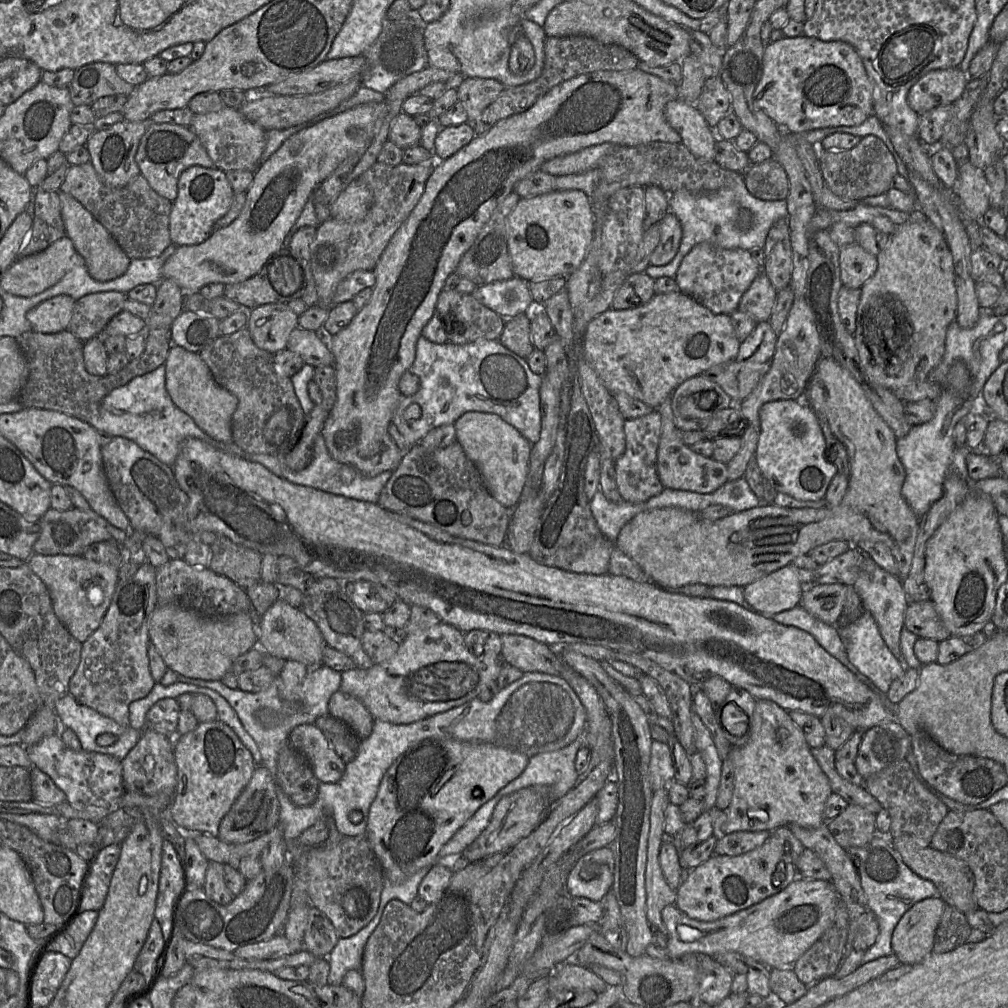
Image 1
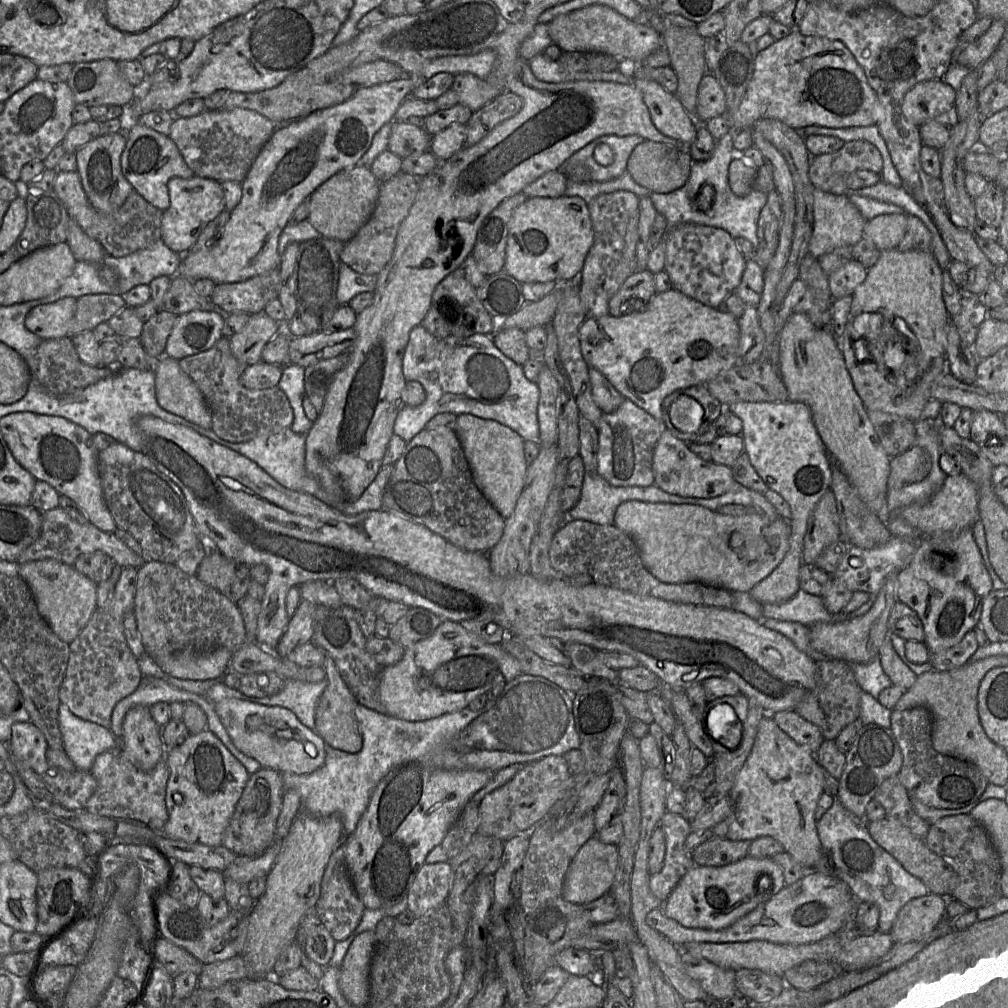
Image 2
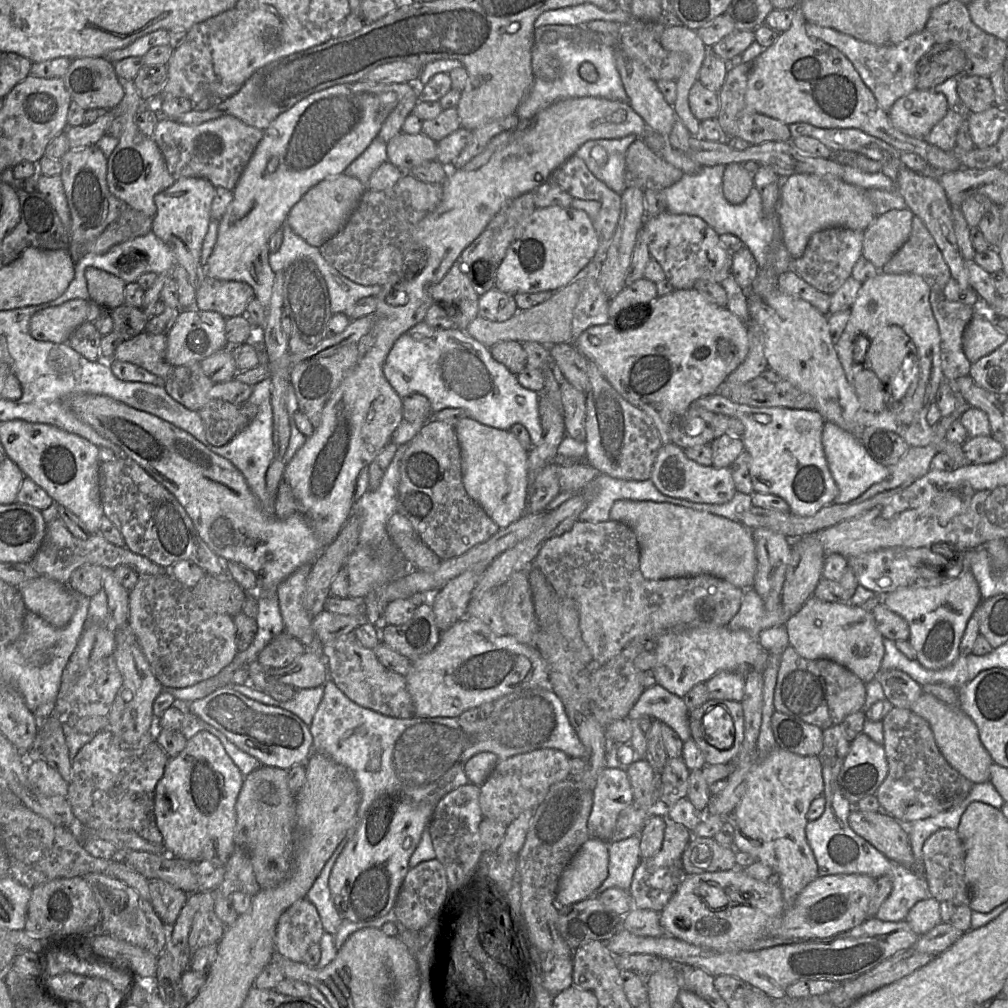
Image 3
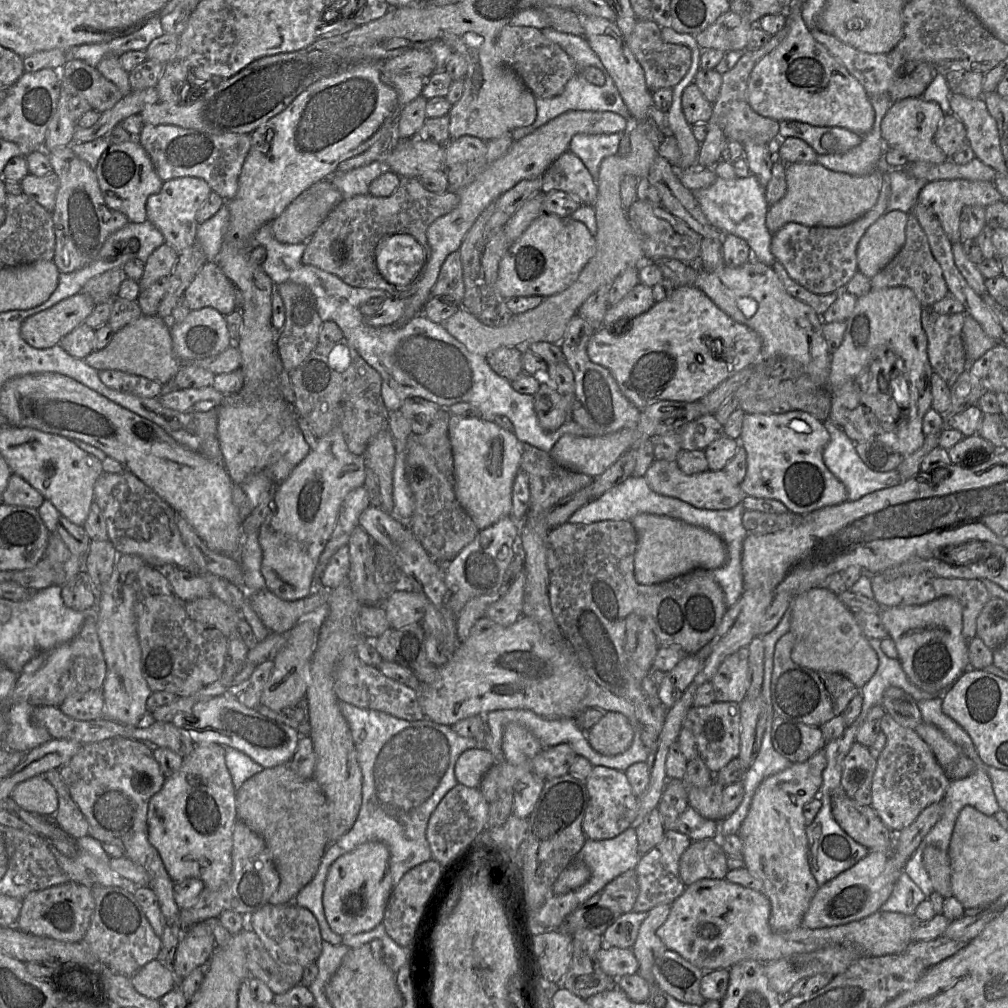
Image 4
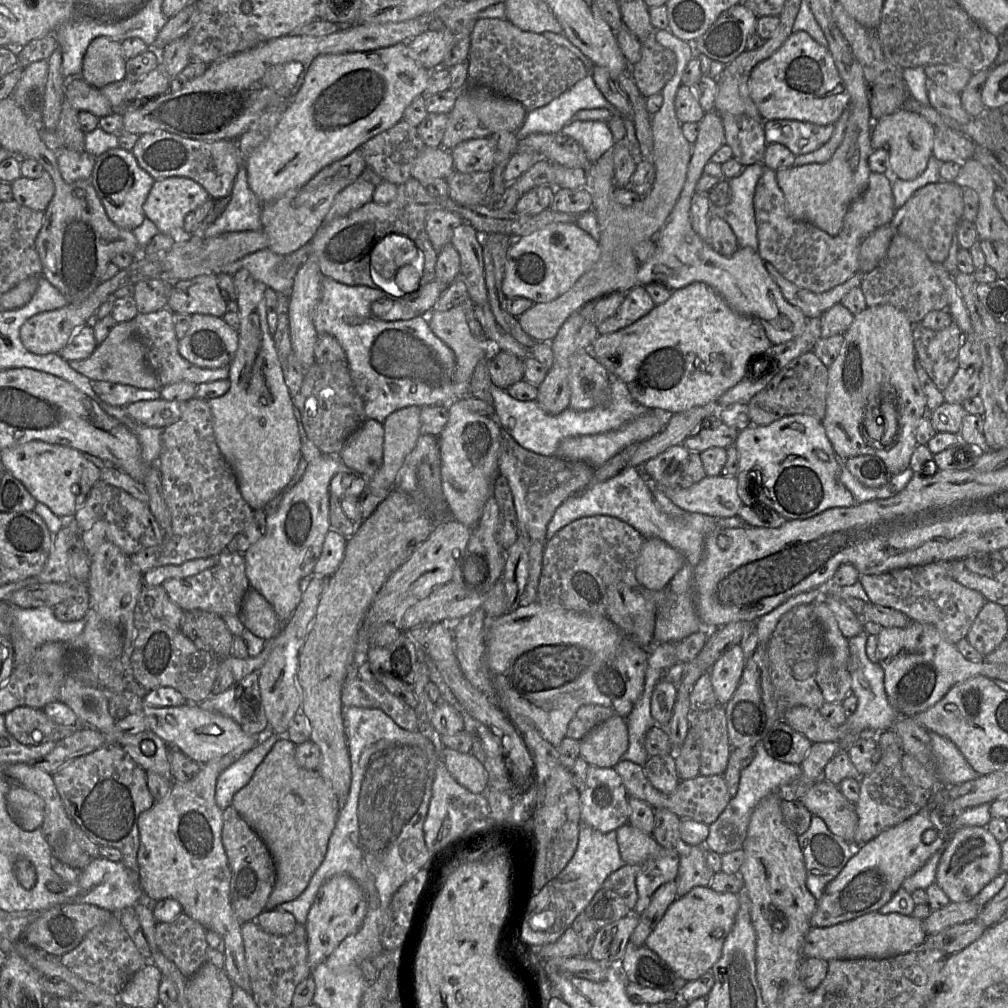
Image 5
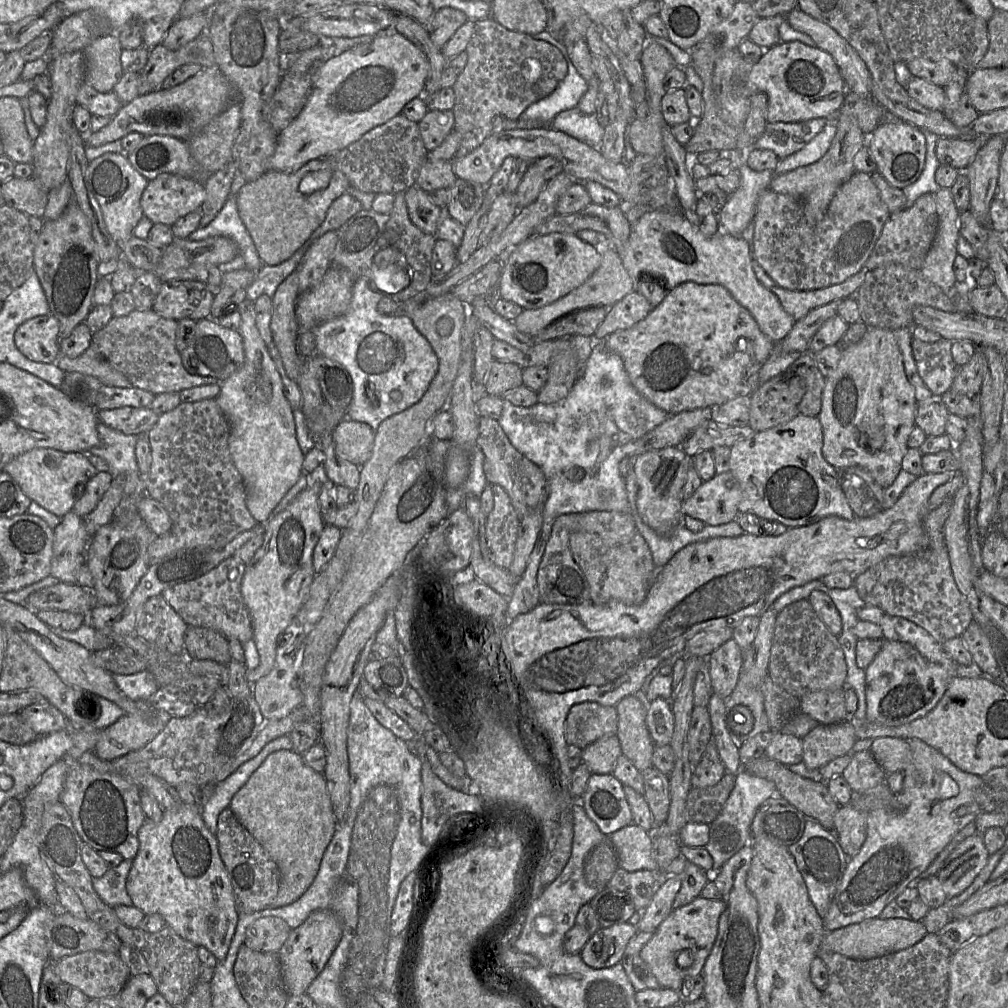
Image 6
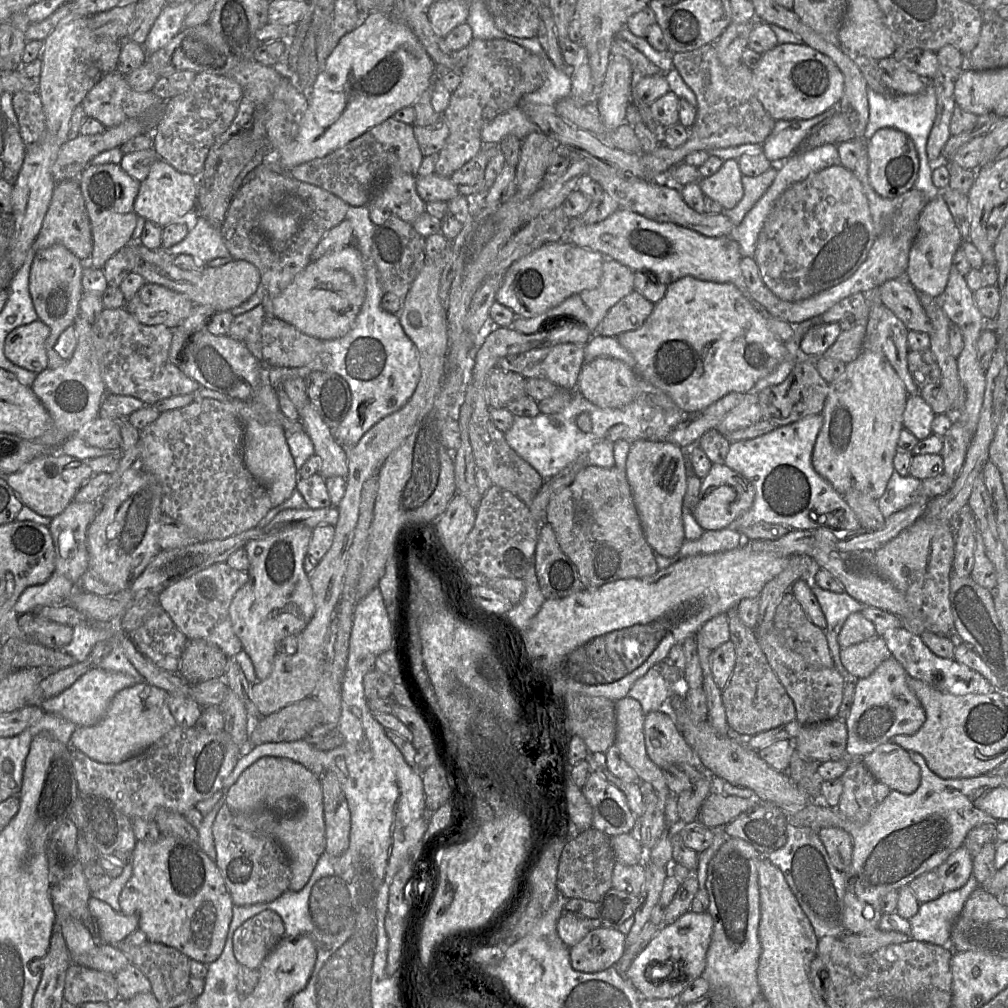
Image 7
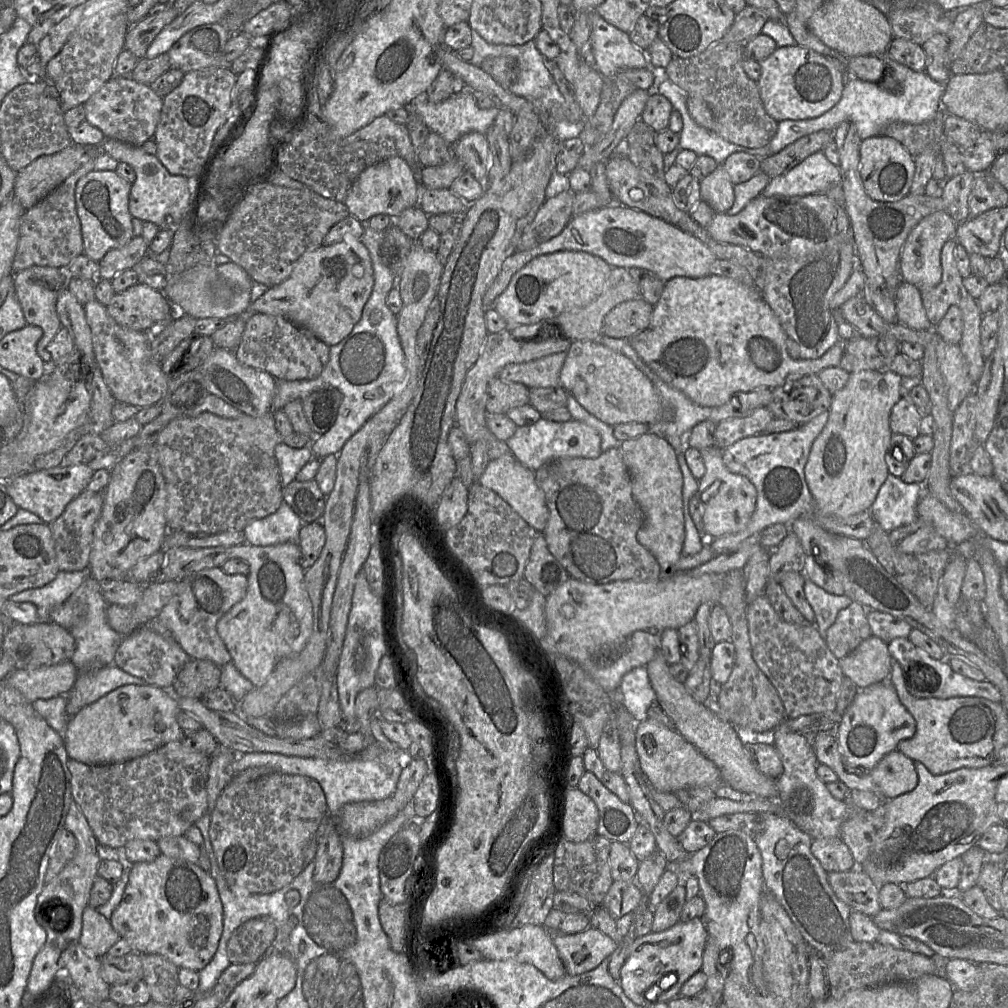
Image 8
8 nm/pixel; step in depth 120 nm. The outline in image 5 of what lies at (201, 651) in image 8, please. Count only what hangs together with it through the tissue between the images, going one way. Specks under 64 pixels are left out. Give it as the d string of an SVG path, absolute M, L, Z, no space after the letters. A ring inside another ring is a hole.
M234 546L232 550L222 552L218 563L214 566L184 579L168 579L162 586L170 599L184 612L199 609L221 617L240 615L244 597L250 587L244 553L236 551Z

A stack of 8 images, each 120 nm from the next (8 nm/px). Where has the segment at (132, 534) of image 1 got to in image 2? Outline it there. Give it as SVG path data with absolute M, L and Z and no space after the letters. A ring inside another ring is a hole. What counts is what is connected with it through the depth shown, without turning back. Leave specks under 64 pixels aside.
M55 559L21 564L18 575L28 585L41 617L60 640L70 644L97 609L98 585L78 572L73 565L63 564Z

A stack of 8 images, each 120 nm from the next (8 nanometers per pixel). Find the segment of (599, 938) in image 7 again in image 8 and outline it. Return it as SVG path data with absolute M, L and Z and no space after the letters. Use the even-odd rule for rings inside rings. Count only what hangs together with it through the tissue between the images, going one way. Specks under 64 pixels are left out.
M588 927L574 934L551 933L566 974L579 975L595 969L618 947L603 932Z

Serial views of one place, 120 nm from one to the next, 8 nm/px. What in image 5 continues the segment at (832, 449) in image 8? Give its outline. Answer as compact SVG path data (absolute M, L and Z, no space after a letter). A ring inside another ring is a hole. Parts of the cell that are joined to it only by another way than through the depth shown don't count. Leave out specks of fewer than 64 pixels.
M889 304L866 307L862 312L854 315L850 327L845 331L844 342L840 352L828 369L826 392L826 412L822 424L826 435L832 444L838 458L846 460L860 455L879 457L891 475L899 474L909 467L911 456L918 446L916 430L922 418L928 415L926 396L921 388L916 370L916 351L914 348L913 324L894 306ZM884 402L891 402L897 411L898 428L894 435L894 443L886 445L884 449L873 448L868 445L868 437L864 420L866 412L882 409Z

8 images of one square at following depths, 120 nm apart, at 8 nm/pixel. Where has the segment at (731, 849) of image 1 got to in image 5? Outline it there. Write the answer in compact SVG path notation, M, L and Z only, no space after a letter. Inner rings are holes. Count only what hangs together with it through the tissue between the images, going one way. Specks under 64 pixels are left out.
M694 845L682 850L676 877L677 897L694 887L709 885L715 873L706 862L706 849L705 845Z

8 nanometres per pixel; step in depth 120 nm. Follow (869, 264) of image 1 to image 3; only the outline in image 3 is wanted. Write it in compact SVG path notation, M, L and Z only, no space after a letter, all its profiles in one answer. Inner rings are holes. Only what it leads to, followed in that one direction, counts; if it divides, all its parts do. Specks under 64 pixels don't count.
M832 227L814 233L800 258L791 260L791 269L800 278L817 290L831 295L829 314L851 309L862 283L851 277L852 269L862 256L864 230L853 230L842 227Z

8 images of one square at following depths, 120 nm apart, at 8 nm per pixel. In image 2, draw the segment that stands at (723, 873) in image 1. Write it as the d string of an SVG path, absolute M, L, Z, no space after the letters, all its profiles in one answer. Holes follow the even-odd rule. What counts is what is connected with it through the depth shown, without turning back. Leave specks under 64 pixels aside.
M744 858L724 866L695 865L662 904L664 914L687 928L723 929L778 894L785 886L781 868L771 859Z

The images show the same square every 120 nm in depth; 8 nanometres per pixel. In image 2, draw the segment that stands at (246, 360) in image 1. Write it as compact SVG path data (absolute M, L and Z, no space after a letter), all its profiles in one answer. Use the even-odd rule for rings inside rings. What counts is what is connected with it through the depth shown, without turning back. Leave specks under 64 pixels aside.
M222 337L211 349L179 360L179 366L203 394L212 416L210 430L221 439L230 443L243 443L291 427L293 409L279 387L252 390L243 386L241 376L248 365L234 357L229 338Z

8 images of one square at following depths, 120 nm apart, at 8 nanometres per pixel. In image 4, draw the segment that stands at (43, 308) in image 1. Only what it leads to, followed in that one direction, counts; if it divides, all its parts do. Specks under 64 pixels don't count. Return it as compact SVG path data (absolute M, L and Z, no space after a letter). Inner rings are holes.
M80 292L25 319L21 337L33 348L51 348L83 324L96 305L91 297Z

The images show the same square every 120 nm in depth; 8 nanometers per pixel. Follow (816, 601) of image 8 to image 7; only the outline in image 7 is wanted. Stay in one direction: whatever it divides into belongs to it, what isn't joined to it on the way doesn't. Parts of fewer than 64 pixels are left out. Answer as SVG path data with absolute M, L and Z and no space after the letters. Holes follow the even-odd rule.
M813 575L803 577L807 579L808 585L812 588L821 609L826 618L825 633L829 645L829 649L834 661L834 667L845 678L846 681L856 683L858 679L850 675L840 661L841 647L838 643L838 634L848 616L854 612L862 612L864 605L854 599L845 591L835 593L826 589L822 589L812 581Z

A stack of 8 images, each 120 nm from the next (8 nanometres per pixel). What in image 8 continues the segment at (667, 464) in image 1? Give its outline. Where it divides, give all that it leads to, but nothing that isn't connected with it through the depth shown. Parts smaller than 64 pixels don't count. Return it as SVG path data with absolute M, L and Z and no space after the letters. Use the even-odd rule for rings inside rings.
M699 450L705 465L705 474L698 481L696 496L701 505L703 528L709 540L743 530L756 508L757 491L745 476L733 473L722 461L723 450Z

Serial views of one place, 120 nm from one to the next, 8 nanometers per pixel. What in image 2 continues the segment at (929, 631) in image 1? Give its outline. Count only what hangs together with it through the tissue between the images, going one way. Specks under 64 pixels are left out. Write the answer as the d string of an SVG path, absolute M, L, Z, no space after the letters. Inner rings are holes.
M896 602L888 617L888 633L905 640L924 642L923 625L917 613L908 605Z

